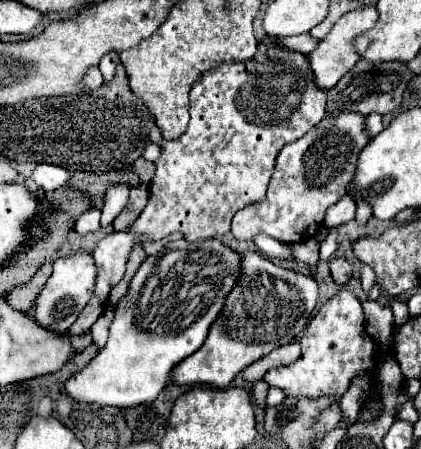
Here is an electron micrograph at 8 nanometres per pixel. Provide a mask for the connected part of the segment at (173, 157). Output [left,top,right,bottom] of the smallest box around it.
[68,49,326,337]

